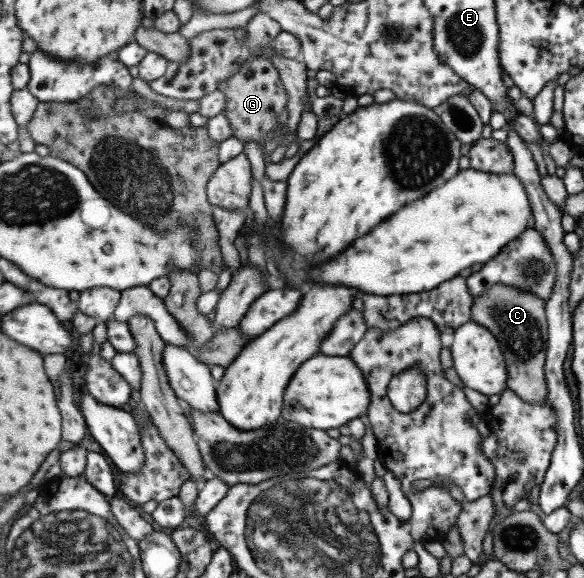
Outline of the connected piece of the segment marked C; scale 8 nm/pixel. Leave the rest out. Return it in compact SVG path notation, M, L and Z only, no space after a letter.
M495 283L489 285L479 296L472 298L470 306L470 320L488 329L492 337L496 339L506 368L506 389L510 389L514 395L524 402L538 402L541 404L547 399L547 388L543 374L543 364L546 353L547 322L543 310L544 301L533 293L522 291L514 286Z

